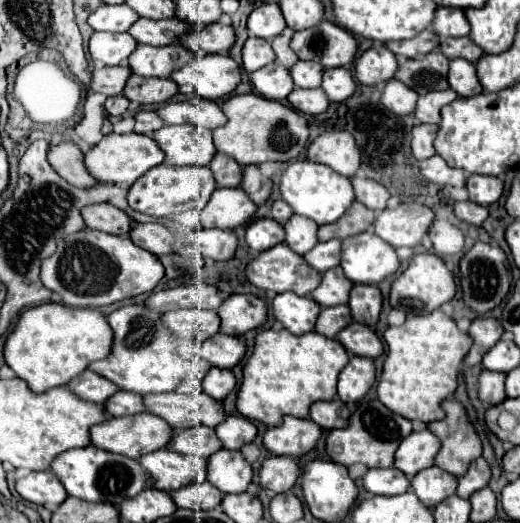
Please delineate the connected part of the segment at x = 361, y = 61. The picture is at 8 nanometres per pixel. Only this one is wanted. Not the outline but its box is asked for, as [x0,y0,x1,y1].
[355,45,397,85]

